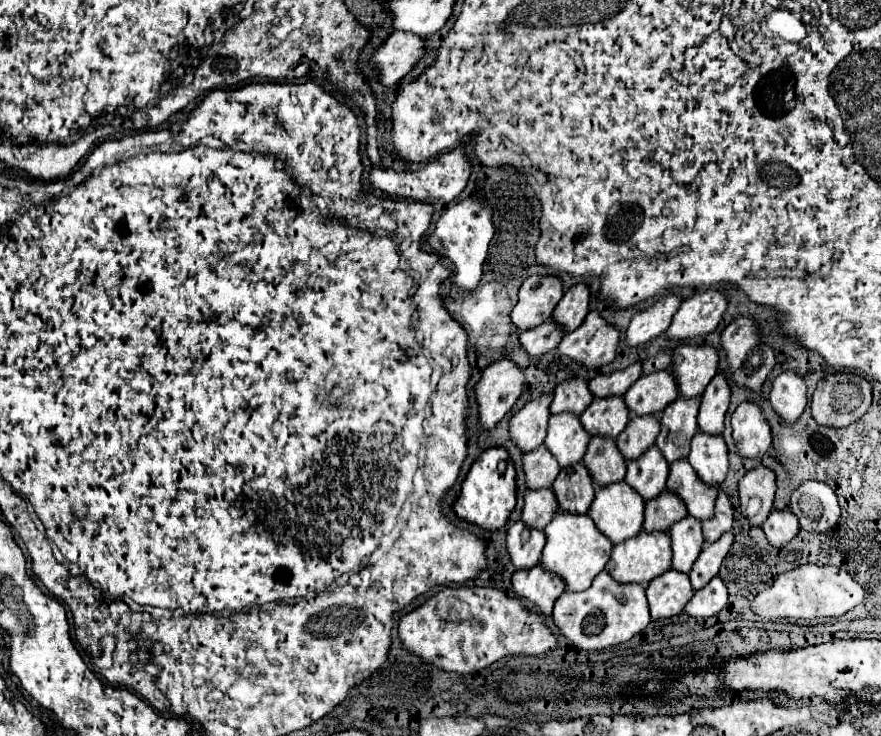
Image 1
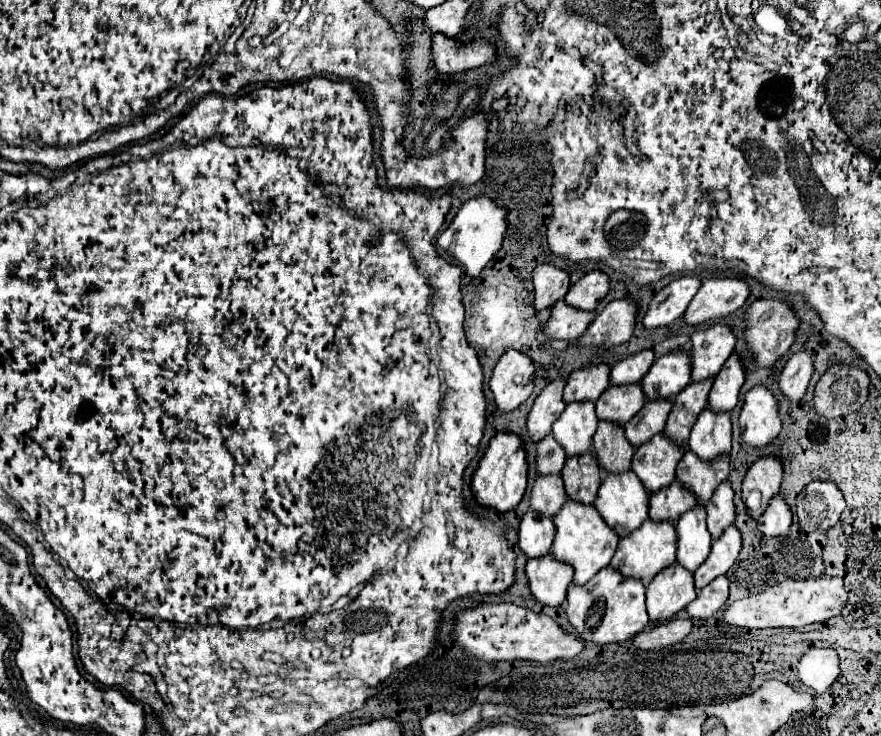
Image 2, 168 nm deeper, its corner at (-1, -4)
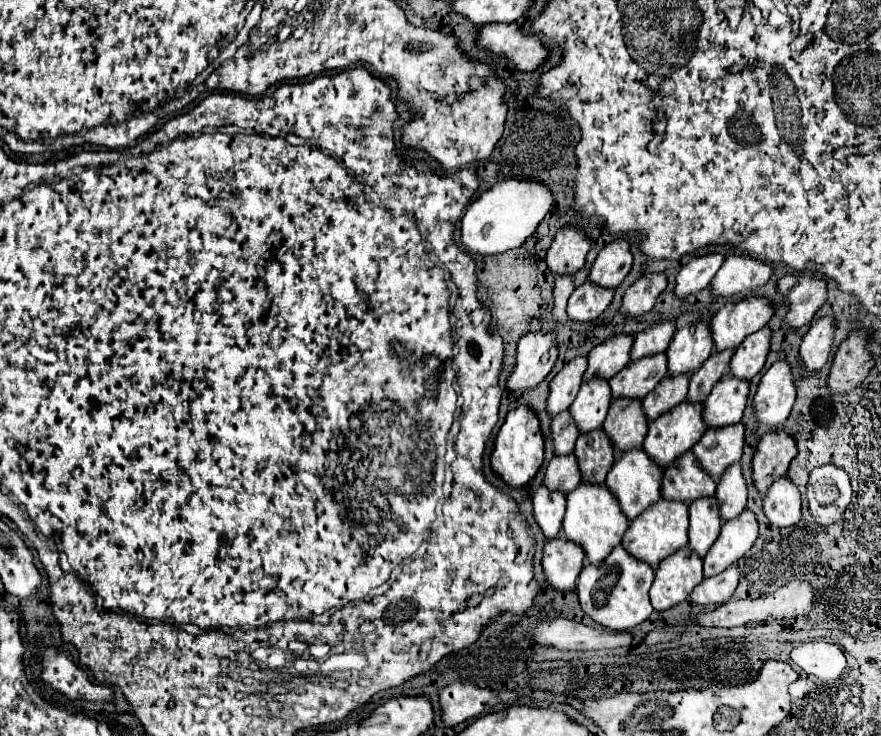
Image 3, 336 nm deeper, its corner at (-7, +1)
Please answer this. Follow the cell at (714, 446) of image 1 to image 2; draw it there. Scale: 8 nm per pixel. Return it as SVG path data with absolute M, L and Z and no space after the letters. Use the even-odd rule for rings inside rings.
M703 409L689 437L689 449L701 459L711 461L731 451L731 413Z

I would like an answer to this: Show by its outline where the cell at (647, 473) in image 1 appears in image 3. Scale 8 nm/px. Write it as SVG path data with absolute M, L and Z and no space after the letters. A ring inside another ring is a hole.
M681 402L675 410L649 422L643 450L659 468L667 468L681 454L691 450L703 432L705 426L701 426L701 404L693 406L689 402Z

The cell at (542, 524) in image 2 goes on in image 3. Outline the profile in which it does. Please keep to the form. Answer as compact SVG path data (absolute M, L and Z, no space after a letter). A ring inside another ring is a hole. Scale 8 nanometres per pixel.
M541 486L533 496L533 516L545 540L553 540L559 536L563 514L565 514L565 496L545 490L545 486Z

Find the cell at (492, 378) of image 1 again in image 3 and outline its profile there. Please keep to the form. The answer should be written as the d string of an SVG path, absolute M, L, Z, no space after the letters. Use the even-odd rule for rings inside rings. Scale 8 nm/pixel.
M525 334L517 344L517 362L507 378L507 388L513 392L535 388L551 372L555 360L557 348L553 334Z

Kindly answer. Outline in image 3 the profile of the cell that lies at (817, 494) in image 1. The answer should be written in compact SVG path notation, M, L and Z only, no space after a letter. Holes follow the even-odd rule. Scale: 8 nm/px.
M833 464L815 468L807 482L807 502L817 524L829 526L839 522L845 508L851 504L849 476Z

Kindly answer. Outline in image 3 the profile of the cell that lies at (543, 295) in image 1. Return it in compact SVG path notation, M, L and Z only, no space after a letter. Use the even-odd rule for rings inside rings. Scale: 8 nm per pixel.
M563 228L547 250L547 272L553 276L573 276L585 264L589 238L577 228Z

